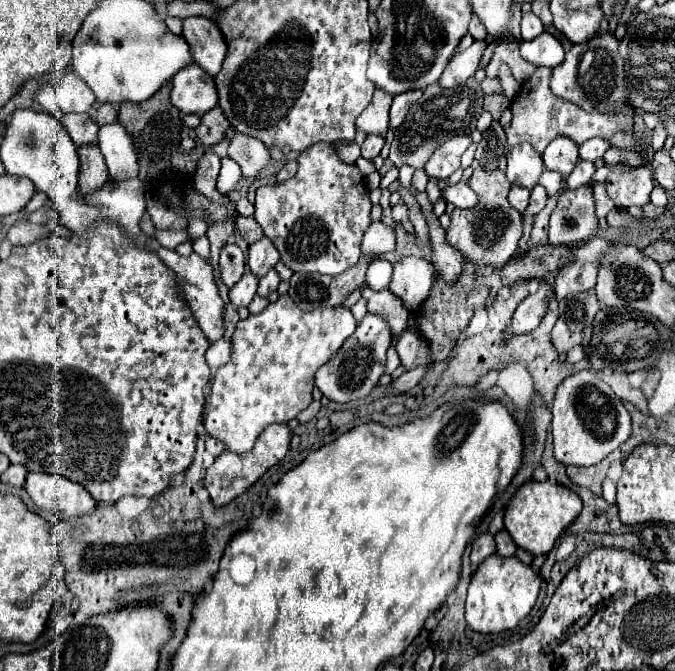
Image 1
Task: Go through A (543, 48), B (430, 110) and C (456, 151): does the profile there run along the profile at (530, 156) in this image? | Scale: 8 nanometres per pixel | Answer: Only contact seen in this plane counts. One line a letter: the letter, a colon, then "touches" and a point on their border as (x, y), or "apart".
A: apart
B: apart
C: apart

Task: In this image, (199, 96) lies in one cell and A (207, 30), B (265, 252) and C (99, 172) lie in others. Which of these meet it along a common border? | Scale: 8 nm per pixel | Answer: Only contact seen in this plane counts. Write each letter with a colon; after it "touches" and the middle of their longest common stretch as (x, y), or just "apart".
A: touches (203, 69)
B: apart
C: apart

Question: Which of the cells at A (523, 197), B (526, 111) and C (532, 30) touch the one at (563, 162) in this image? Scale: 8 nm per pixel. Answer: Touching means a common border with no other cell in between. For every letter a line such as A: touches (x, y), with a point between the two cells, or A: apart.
A: apart
B: touches (560, 136)
C: apart

